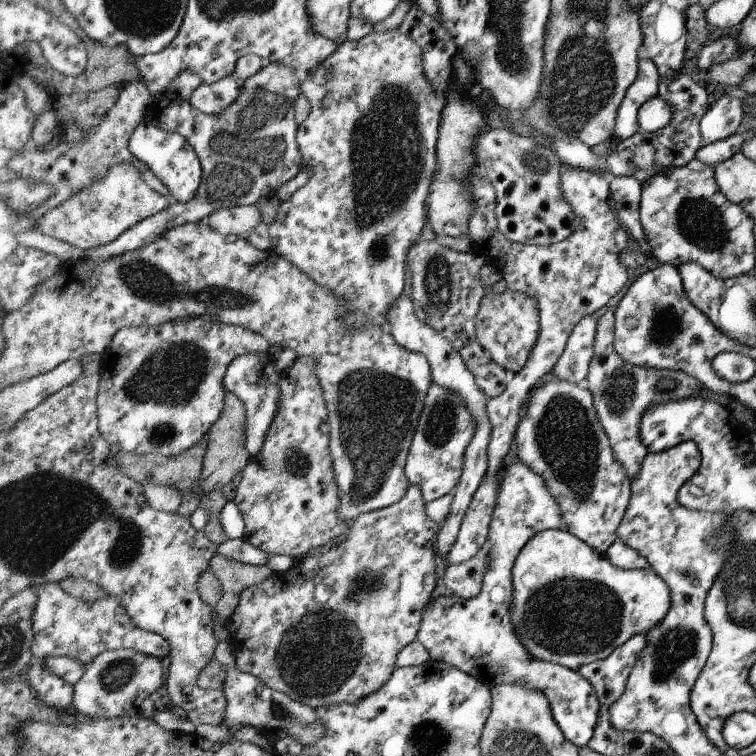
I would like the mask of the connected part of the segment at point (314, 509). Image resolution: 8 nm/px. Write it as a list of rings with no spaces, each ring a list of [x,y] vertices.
[[[298,356],[292,368],[286,368],[278,378],[280,386],[280,404],[277,416],[270,424],[265,444],[258,455],[253,455],[248,466],[242,472],[242,479],[236,488],[232,501],[233,508],[240,511],[245,522],[243,538],[252,546],[273,555],[288,555],[298,558],[310,550],[330,544],[340,534],[349,531],[347,523],[340,514],[340,494],[334,480],[333,460],[330,456],[328,405],[318,380],[315,357]]]

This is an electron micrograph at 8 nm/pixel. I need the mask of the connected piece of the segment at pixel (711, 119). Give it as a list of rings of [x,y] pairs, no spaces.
[[[725,94],[708,107],[700,119],[702,146],[724,140],[739,131],[744,115],[744,101]]]

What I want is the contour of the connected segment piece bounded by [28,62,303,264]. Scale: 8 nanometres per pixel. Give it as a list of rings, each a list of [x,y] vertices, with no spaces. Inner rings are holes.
[[[265,63],[260,72],[240,83],[240,94],[228,108],[220,114],[206,114],[195,108],[191,101],[178,94],[171,98],[167,92],[166,106],[156,118],[150,118],[154,124],[182,134],[202,160],[205,180],[198,191],[198,196],[188,203],[176,203],[156,216],[151,216],[125,232],[118,240],[92,250],[84,250],[44,235],[40,231],[32,232],[28,242],[32,247],[55,254],[64,262],[76,262],[90,258],[96,264],[102,264],[110,258],[142,250],[156,244],[170,230],[190,223],[211,220],[216,211],[238,205],[254,205],[258,198],[268,196],[278,190],[282,182],[300,174],[302,155],[296,146],[296,120],[294,104],[300,94],[300,80],[296,70],[282,63]]]

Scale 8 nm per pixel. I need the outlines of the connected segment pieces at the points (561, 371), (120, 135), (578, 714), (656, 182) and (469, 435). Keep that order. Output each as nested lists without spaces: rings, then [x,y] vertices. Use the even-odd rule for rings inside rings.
[[[585,317],[574,328],[564,354],[555,364],[553,375],[558,380],[579,384],[589,374],[596,347],[598,319]]]
[[[143,80],[134,81],[124,87],[118,104],[108,112],[108,116],[104,118],[104,121],[99,126],[89,132],[88,138],[80,146],[72,146],[72,144],[62,142],[52,151],[40,150],[34,156],[32,166],[30,166],[30,178],[48,182],[48,184],[52,184],[56,188],[56,196],[52,196],[52,200],[48,200],[46,206],[42,208],[44,216],[48,212],[52,212],[54,208],[66,204],[70,198],[80,194],[84,188],[90,188],[98,180],[104,180],[110,174],[110,168],[117,162],[134,164],[142,172],[144,180],[154,190],[161,192],[164,196],[170,196],[171,190],[168,185],[152,170],[151,166],[140,160],[130,150],[130,140],[133,140],[137,128],[144,122],[148,122],[148,119],[145,118],[150,117],[148,108],[150,108],[150,104],[153,101],[154,96],[148,85]]]
[[[522,462],[507,466],[498,486],[498,502],[489,524],[490,564],[482,579],[481,591],[473,599],[444,595],[430,600],[426,618],[422,616],[418,640],[437,664],[454,665],[491,688],[498,684],[521,684],[542,692],[550,701],[554,720],[567,740],[581,748],[592,738],[598,722],[600,704],[594,687],[577,670],[530,656],[517,636],[512,618],[512,572],[517,556],[538,532],[566,528],[561,513],[558,501],[546,488],[542,476],[534,474]]]
[[[694,157],[686,166],[668,168],[648,178],[641,183],[639,217],[651,257],[664,265],[696,262],[726,280],[754,268],[754,220],[718,188],[714,168]]]
[[[431,383],[405,464],[409,484],[422,488],[426,502],[430,503],[441,498],[461,482],[465,451],[473,442],[474,430],[476,430],[474,418],[466,410],[462,398],[438,384]]]

